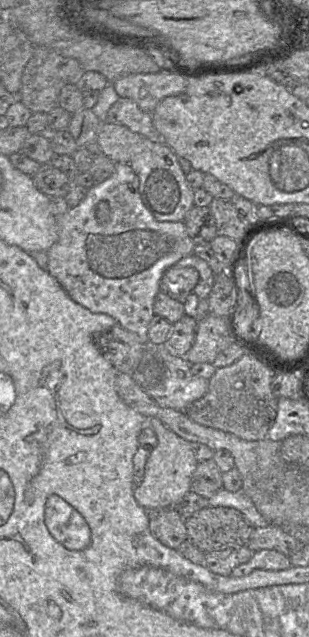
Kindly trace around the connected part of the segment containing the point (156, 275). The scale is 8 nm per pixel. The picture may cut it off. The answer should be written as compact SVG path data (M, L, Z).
M116 163L113 174L87 190L85 198L74 208L56 217L57 241L48 249L49 274L69 297L92 313L111 316L116 324L135 333L148 345L148 327L154 316L153 305L160 291L165 271L180 259L193 253L195 244L184 222L160 222L144 205L139 193L139 179L129 163Z

